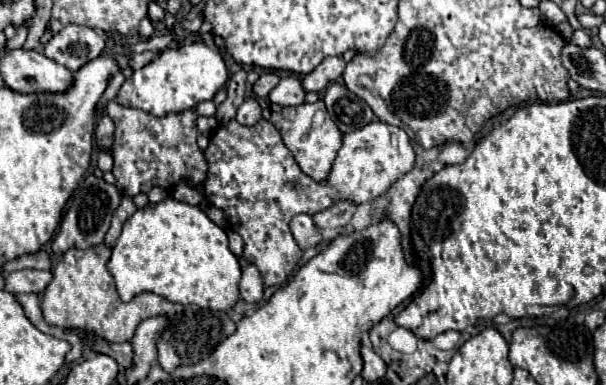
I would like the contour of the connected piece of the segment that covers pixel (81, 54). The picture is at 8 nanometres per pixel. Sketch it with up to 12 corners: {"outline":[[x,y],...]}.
{"outline":[[69,24],[45,56],[71,72],[97,58],[105,34]]}

